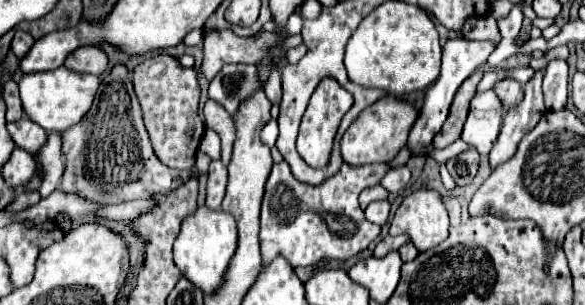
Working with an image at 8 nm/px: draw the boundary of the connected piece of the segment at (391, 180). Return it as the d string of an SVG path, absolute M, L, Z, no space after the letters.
M401 165L401 167L397 167L397 169L391 169L391 171L385 175L385 179L381 179L381 185L383 185L389 193L397 193L397 191L401 191L401 189L409 183L409 179L411 179L411 171L409 171L405 165Z

